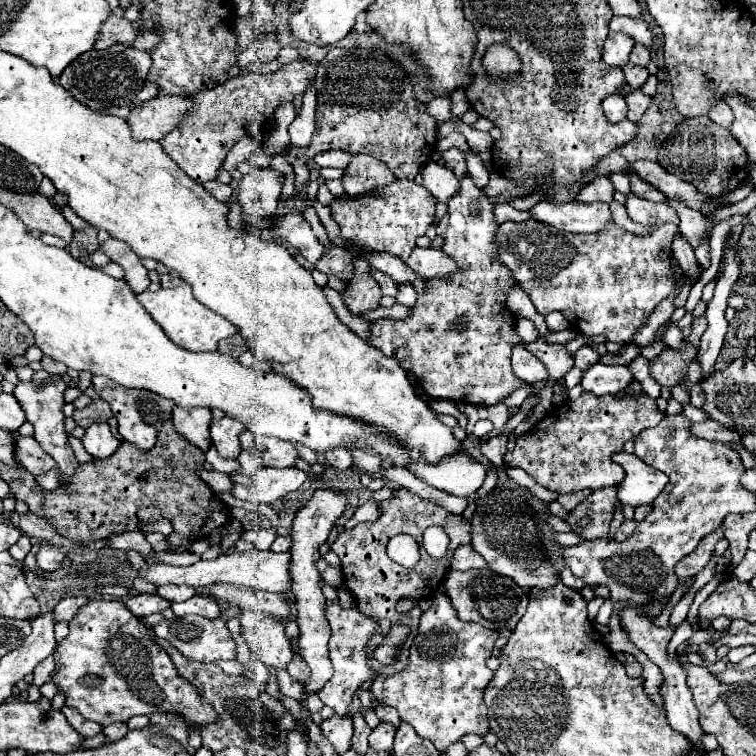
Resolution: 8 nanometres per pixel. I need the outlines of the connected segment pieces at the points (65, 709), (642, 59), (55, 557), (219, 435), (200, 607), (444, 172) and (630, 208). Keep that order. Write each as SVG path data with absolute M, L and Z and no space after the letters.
M64 705L61 709L61 712L66 717L69 724L78 732L84 739L88 739L88 737L94 737L94 735L98 735L100 731L102 731L102 727L98 725L98 723L94 723L94 721L88 721L88 719L84 719L78 711L72 709L66 705Z
M636 45L636 47L632 49L632 55L630 55L630 61L632 61L634 65L640 65L640 67L646 67L646 65L650 63L650 51L648 51L646 47L642 47L642 45Z
M42 547L36 555L40 569L44 569L46 573L62 569L64 559L66 559L66 551L58 551L58 549L52 549L52 547Z
M224 417L220 421L212 421L210 425L210 437L212 445L216 447L218 455L224 459L236 459L240 455L240 441L238 435L244 431L244 425L240 421L234 421L230 417Z
M194 595L194 597L190 597L188 601L172 603L172 611L174 611L176 617L184 617L184 615L196 613L196 615L214 619L214 617L220 615L218 603L216 603L212 597L208 597L208 595Z
M428 161L426 167L420 173L424 177L422 185L440 203L448 203L460 190L460 181L456 179L456 175L450 169L446 169L446 167L442 167L442 165L434 163L434 161Z
M628 195L626 197L626 211L628 211L630 219L640 225L652 225L652 223L676 223L678 225L678 215L668 205L668 201L650 203L650 201L640 199L636 195Z

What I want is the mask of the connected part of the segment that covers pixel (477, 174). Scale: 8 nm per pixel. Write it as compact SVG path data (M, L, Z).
M466 155L466 163L468 163L468 175L472 177L472 181L484 189L488 185L488 179L490 179L490 173L488 169L484 167L482 159L478 155Z

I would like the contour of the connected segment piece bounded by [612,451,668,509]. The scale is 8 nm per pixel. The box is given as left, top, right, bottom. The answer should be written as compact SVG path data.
M624 451L612 455L612 459L618 465L622 465L622 469L626 471L624 481L616 487L618 489L618 495L616 495L618 501L622 505L630 505L634 509L640 505L652 505L654 499L664 489L664 485L668 483L668 475L646 465L636 455L630 455Z

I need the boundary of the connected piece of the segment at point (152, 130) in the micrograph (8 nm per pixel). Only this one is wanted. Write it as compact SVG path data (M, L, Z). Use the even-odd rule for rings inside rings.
M174 95L154 97L142 103L140 107L132 107L126 121L130 121L134 139L158 141L174 127L178 127L190 105L192 103L188 97L174 97Z

